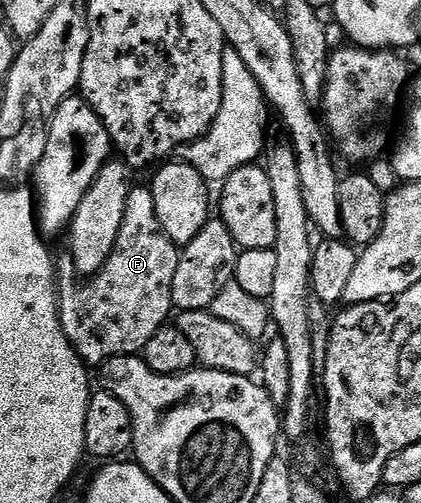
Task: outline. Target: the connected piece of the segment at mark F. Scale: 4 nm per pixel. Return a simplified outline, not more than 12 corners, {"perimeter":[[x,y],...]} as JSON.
{"perimeter":[[131,190],[112,257],[58,316],[83,363],[138,355],[174,307],[179,244]]}

